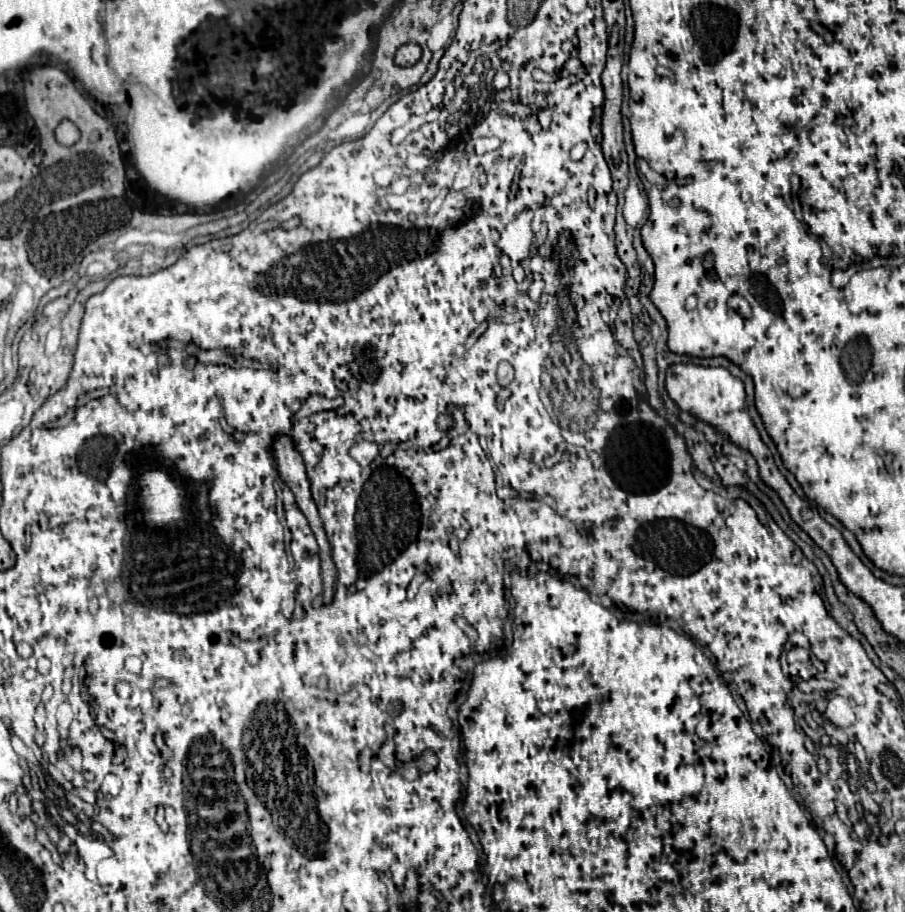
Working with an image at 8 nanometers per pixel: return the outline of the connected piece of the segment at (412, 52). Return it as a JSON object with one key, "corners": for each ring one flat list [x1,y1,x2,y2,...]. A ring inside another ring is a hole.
{"corners":[[404,44,398,48,394,62,398,66,412,66,420,60,420,54,422,54,422,50,418,48,418,44]]}

